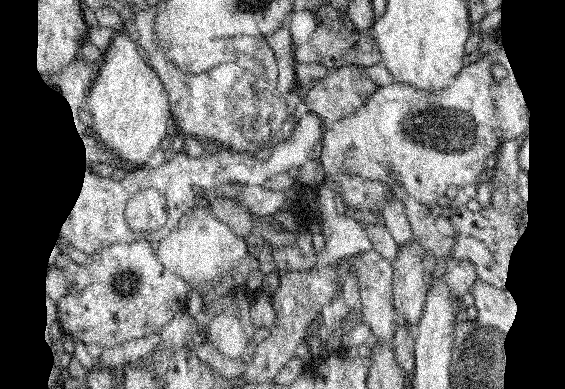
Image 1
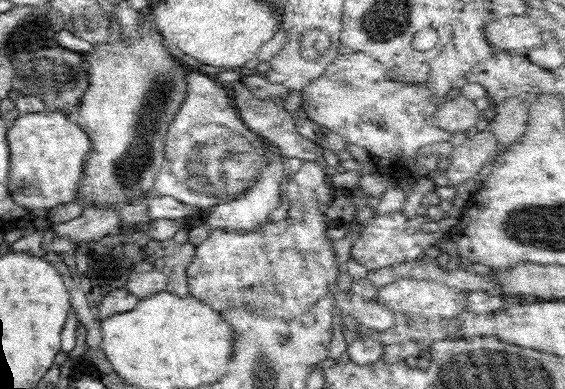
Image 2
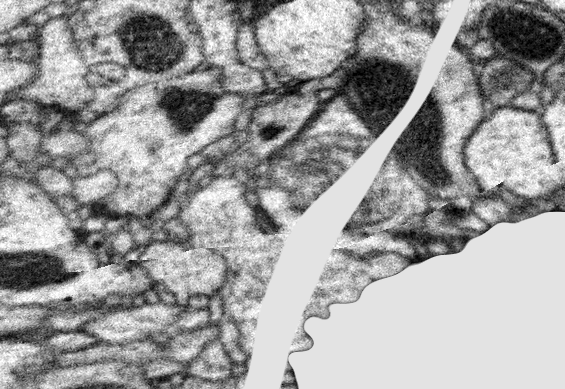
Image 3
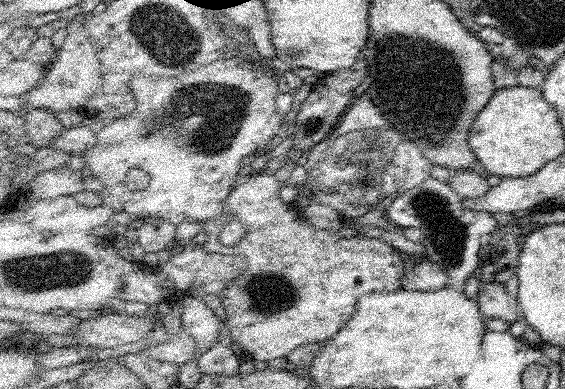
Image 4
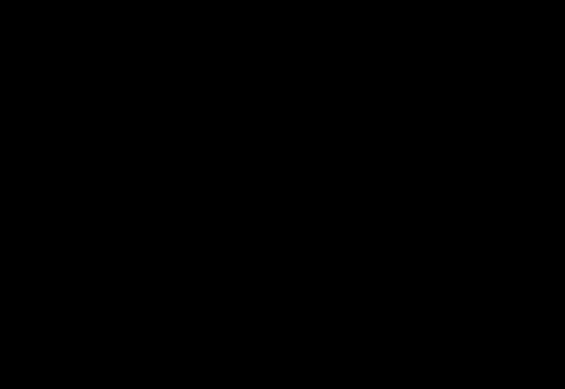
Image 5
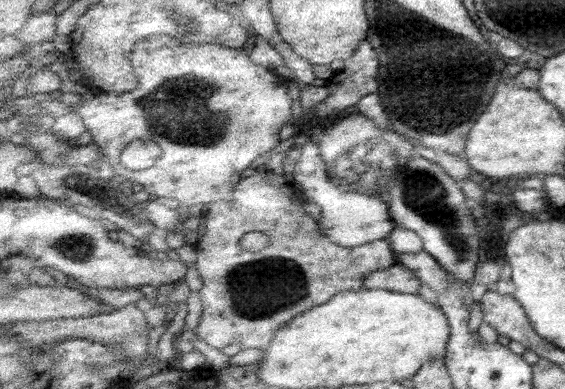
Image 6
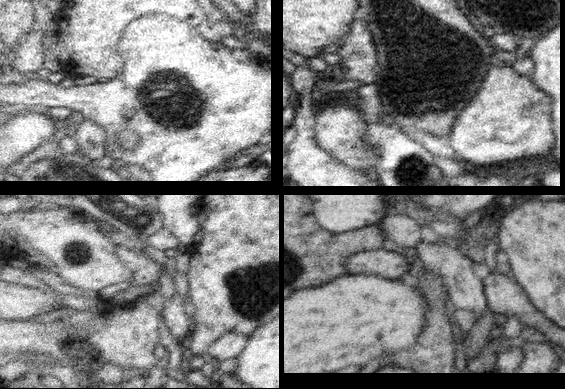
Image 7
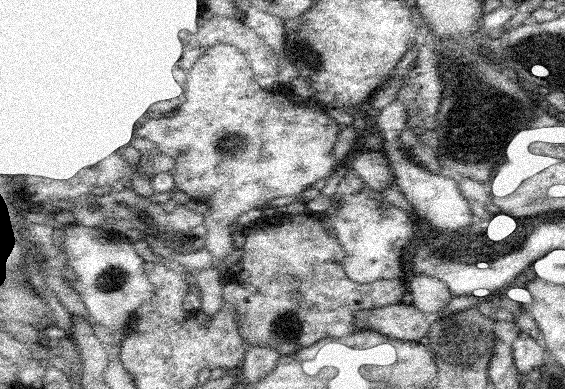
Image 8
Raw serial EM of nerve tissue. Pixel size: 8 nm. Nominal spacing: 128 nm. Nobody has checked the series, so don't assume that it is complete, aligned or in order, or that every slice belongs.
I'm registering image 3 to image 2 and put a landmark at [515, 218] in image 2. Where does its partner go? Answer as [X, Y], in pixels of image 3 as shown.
[45, 261]

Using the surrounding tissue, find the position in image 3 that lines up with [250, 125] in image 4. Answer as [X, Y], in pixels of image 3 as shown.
[211, 125]

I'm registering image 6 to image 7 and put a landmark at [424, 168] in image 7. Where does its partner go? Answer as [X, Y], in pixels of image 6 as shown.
[429, 177]

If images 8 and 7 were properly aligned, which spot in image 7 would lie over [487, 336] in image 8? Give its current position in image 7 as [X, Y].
[457, 274]

